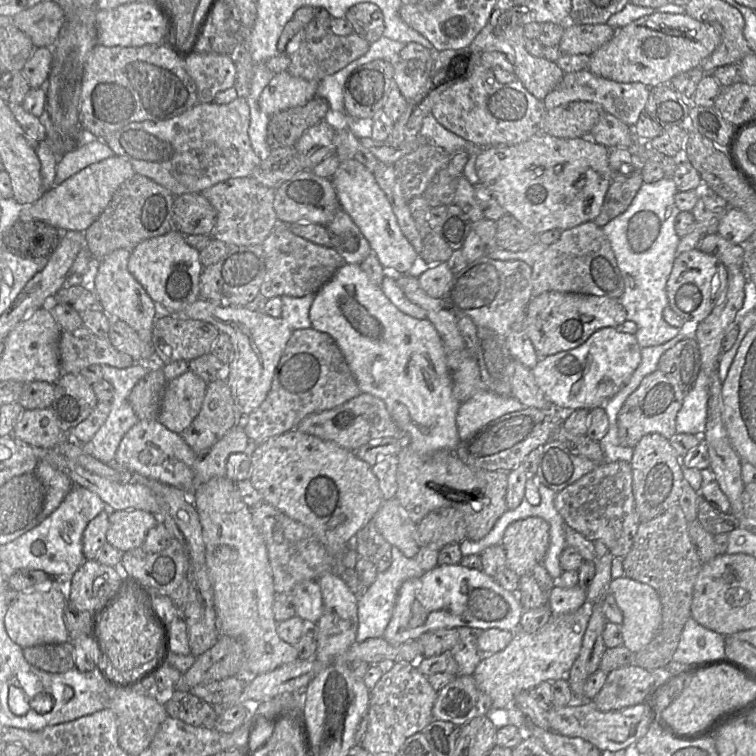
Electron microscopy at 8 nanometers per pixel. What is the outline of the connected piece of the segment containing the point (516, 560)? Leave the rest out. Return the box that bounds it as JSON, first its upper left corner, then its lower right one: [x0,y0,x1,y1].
[501,517,550,577]

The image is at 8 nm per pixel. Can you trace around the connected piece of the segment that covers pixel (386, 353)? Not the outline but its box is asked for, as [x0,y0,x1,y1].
[309,264,461,457]

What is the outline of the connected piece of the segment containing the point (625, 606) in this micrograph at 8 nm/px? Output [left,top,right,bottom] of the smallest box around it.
[608,575,661,653]

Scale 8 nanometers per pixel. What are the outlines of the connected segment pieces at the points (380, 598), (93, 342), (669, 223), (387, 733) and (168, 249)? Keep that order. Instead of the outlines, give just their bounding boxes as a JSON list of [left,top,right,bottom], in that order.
[[356,547,423,643],[59,326,137,374],[602,178,680,348],[361,662,438,755],[128,230,204,316]]

